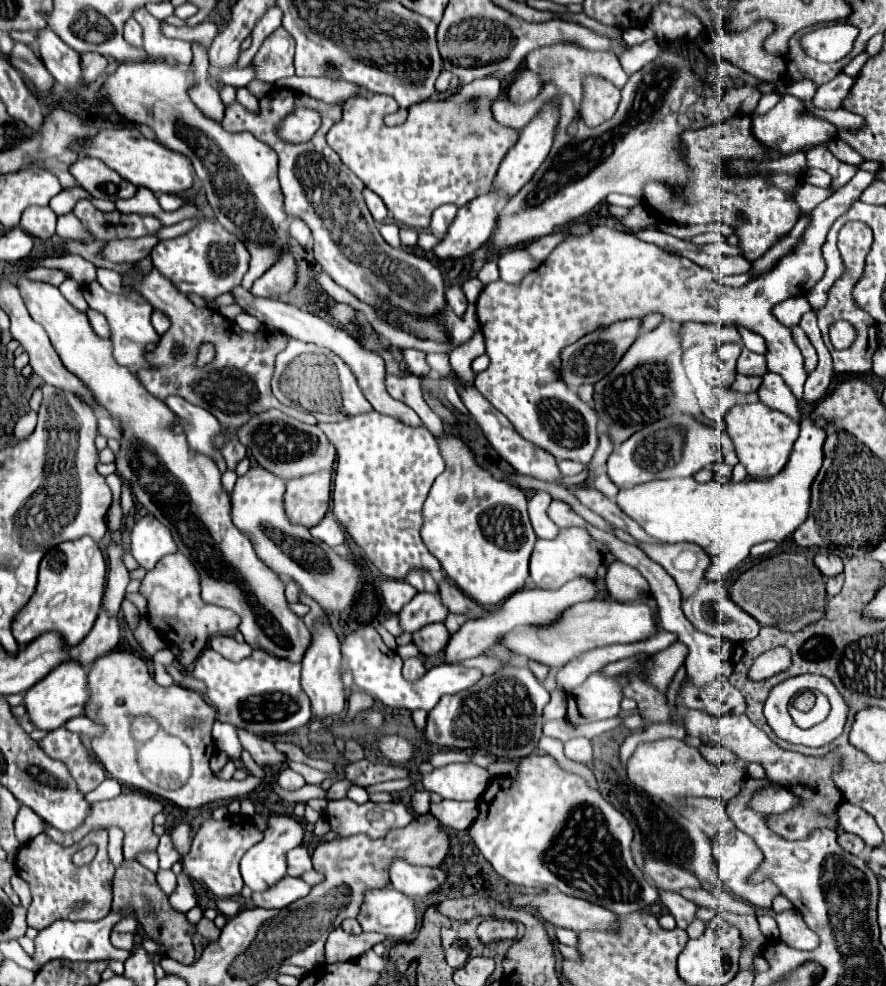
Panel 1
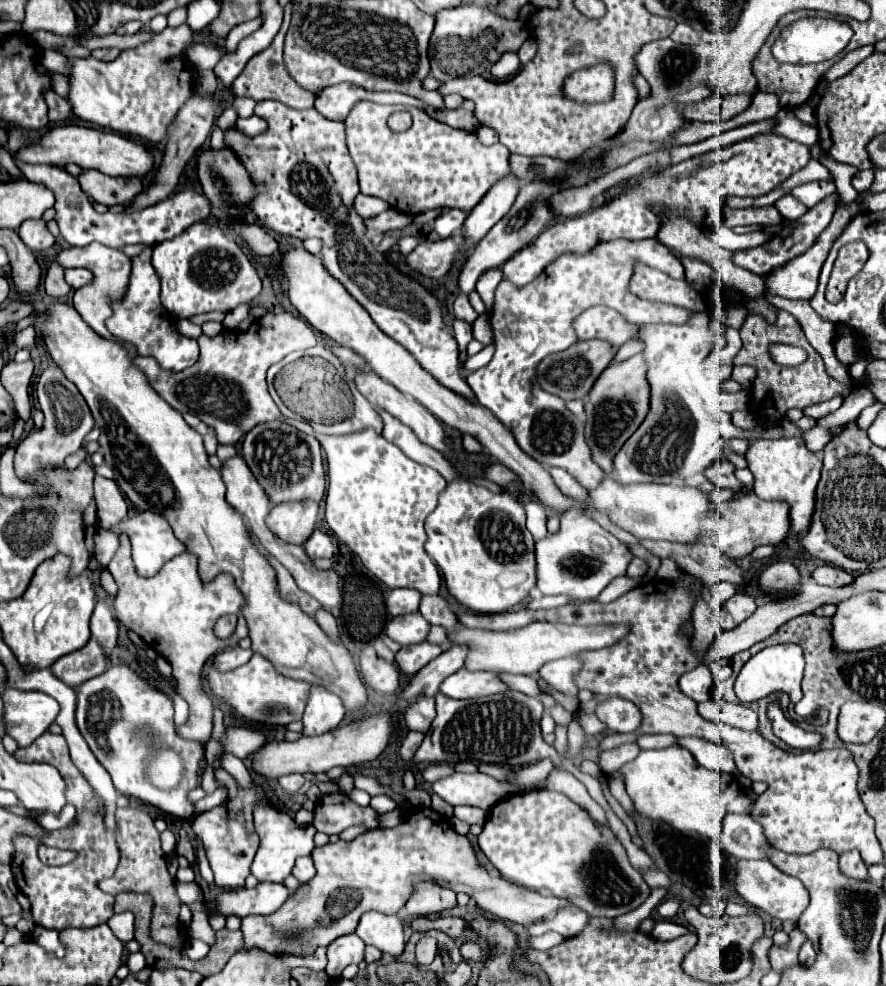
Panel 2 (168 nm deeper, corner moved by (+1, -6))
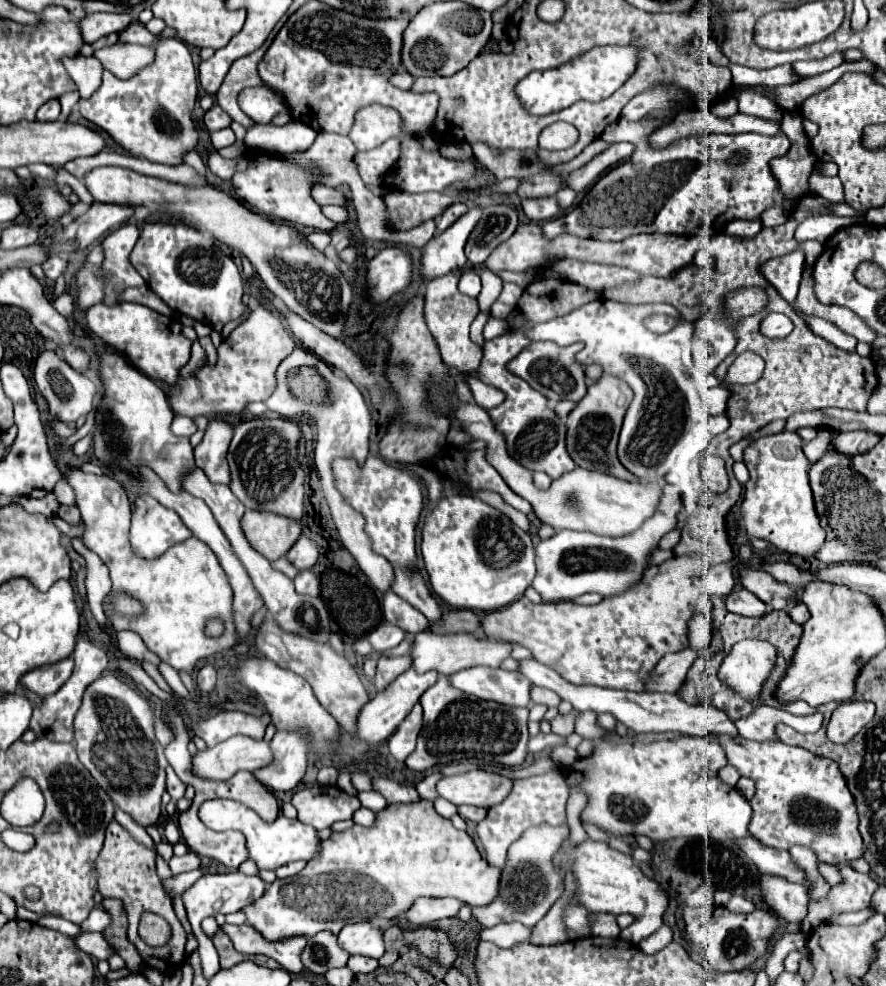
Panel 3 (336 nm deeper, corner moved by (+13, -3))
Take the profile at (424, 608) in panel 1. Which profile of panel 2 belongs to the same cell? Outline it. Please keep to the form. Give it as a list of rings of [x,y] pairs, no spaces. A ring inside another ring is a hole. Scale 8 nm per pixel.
[[[413,611],[413,613],[393,617],[385,633],[401,645],[413,645],[413,643],[425,641],[429,635],[429,629],[431,629],[431,623],[427,623],[427,619],[419,615],[419,611]]]

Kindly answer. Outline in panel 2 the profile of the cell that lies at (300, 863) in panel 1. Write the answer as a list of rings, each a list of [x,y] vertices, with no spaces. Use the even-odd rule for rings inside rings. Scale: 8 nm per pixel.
[[[299,857],[293,867],[293,877],[297,877],[301,883],[307,883],[309,879],[313,879],[313,875],[315,875],[315,867],[311,857]]]

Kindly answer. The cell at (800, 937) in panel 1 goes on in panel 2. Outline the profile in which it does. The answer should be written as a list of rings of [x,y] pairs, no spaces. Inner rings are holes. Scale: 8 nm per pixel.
[[[807,939],[807,941],[801,945],[801,951],[799,951],[799,963],[801,963],[801,965],[811,965],[813,961],[815,961],[815,951],[813,951],[811,941]]]

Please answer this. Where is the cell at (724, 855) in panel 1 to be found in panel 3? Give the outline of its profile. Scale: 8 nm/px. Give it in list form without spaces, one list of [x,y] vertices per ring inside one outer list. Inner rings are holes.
[[[761,876],[759,878],[761,894],[771,910],[793,924],[801,924],[807,916],[807,890],[801,884],[791,884],[779,876]]]

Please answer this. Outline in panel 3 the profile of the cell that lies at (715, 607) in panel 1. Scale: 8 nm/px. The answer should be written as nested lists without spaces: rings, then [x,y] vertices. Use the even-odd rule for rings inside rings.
[[[741,588],[741,590],[733,590],[727,596],[727,610],[741,616],[763,616],[767,612],[767,604],[749,590]]]

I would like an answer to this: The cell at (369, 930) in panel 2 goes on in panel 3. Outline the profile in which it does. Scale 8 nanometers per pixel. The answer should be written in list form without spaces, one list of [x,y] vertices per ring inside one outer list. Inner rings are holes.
[[[371,922],[343,926],[337,940],[339,940],[339,946],[349,952],[349,956],[381,958],[385,952],[383,934],[379,928],[371,926]]]

